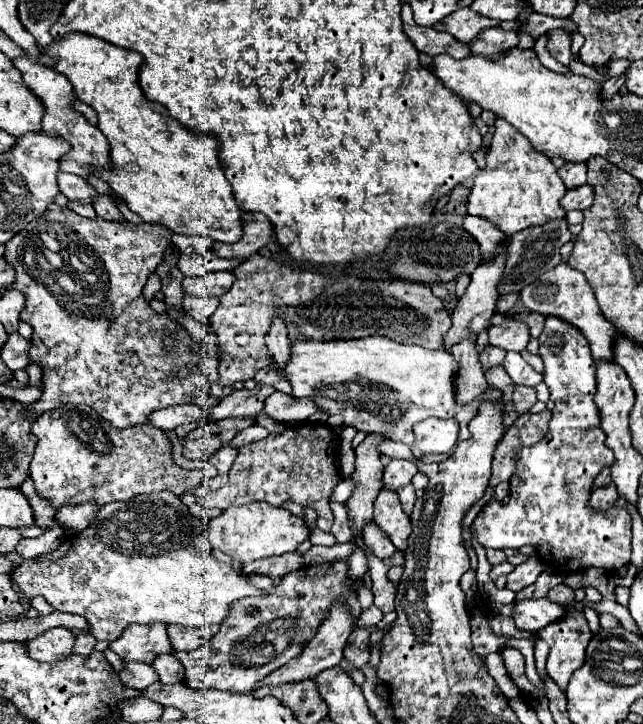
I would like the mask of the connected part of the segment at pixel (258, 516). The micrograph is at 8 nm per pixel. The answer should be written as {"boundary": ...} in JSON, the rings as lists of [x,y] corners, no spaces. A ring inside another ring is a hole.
{"boundary":[[[256,502],[252,506],[230,506],[220,516],[212,518],[206,526],[206,536],[212,544],[212,550],[220,550],[232,560],[242,564],[260,560],[266,556],[280,556],[286,552],[294,552],[300,542],[308,538],[310,530],[302,518],[294,516],[284,508],[266,506],[264,502]]]}

